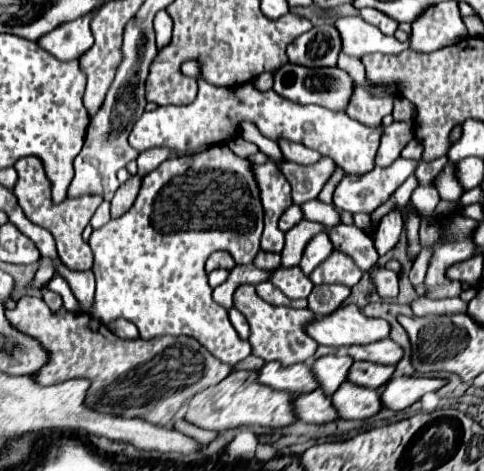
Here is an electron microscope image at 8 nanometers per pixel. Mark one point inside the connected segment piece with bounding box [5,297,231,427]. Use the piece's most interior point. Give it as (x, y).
(149, 380)

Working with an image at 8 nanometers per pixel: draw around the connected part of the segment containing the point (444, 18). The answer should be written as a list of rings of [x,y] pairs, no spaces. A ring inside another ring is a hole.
[[[441,1],[427,7],[411,27],[411,49],[423,53],[437,51],[467,37],[467,27],[461,21],[455,1]]]

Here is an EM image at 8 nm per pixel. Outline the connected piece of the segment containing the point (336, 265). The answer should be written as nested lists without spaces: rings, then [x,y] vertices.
[[[333,251],[311,275],[309,279],[315,285],[321,283],[341,283],[353,287],[363,277],[363,271],[353,263],[353,259],[341,251]]]

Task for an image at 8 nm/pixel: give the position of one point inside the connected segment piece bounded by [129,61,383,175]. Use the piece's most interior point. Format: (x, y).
(213, 118)

